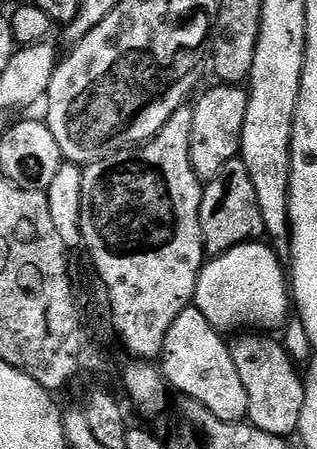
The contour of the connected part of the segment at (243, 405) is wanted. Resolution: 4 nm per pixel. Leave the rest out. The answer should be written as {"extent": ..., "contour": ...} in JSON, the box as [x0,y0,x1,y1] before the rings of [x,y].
{"extent":[162,307,248,423],"contour":[[[190,307],[174,319],[174,324],[170,331],[166,331],[166,343],[162,354],[162,372],[165,381],[173,390],[176,389],[190,401],[202,403],[210,415],[222,419],[222,423],[244,423],[248,420],[248,404],[246,403],[246,387],[242,387],[242,379],[238,376],[238,367],[234,367],[234,359],[228,350],[229,342],[223,341],[221,330],[216,329],[208,320],[202,311],[195,307]]]}

